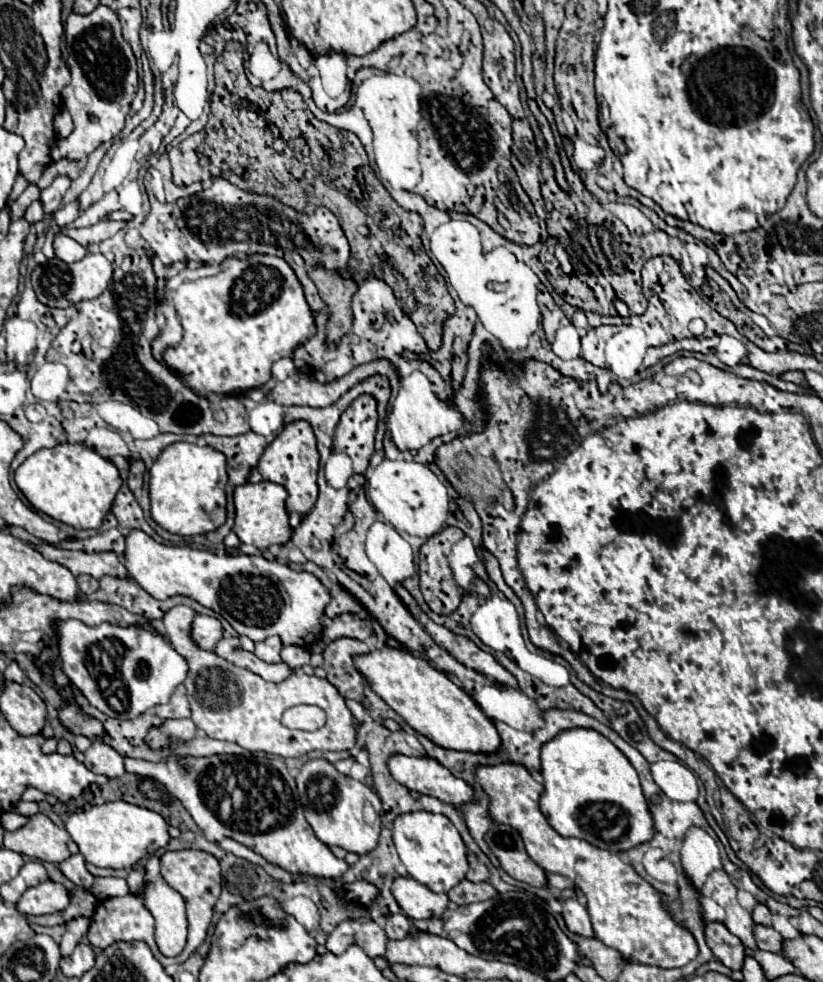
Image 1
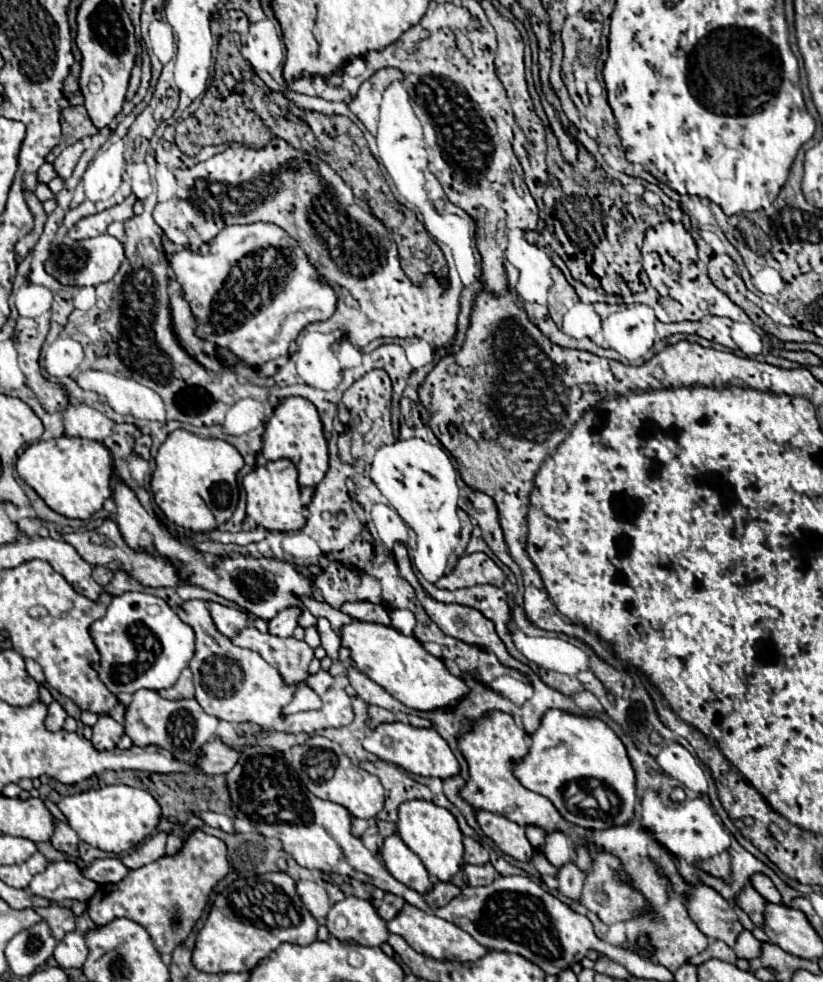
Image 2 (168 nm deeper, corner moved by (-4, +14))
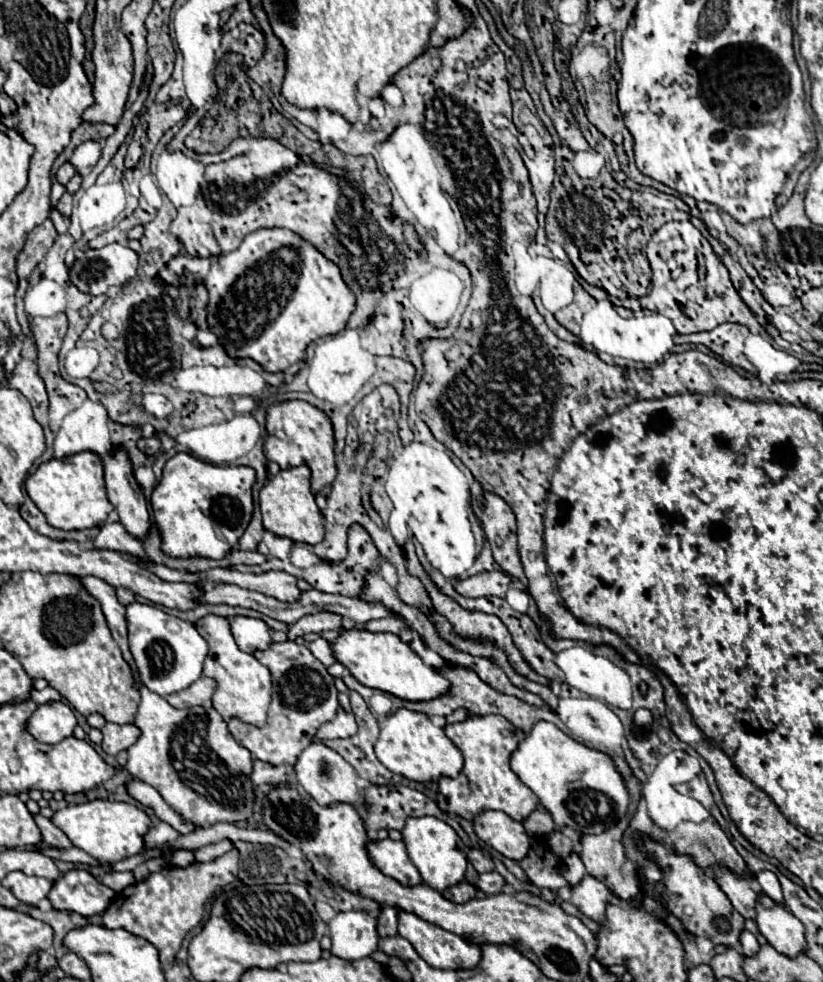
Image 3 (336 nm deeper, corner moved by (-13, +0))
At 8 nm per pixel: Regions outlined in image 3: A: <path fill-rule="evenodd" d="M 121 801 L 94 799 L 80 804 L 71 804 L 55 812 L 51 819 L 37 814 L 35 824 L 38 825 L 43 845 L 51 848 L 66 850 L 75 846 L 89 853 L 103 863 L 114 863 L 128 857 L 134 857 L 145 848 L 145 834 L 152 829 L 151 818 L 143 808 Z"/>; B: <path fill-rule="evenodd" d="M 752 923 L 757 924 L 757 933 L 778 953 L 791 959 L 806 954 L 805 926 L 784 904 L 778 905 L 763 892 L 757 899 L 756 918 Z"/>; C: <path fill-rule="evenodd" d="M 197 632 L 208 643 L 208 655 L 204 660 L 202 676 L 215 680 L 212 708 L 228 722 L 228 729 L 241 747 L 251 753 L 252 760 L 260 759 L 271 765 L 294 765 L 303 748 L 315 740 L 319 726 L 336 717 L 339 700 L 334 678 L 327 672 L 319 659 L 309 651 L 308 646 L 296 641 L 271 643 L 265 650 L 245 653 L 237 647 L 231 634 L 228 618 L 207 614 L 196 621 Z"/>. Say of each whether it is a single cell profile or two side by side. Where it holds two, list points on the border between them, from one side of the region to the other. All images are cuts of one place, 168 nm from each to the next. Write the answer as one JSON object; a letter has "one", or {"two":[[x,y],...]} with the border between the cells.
{"A":{"two":[[50,819],[62,832],[74,845]]},"B":"one","C":{"two":[[251,654],[270,673],[271,700],[266,722],[261,727],[234,717],[228,722]]}}

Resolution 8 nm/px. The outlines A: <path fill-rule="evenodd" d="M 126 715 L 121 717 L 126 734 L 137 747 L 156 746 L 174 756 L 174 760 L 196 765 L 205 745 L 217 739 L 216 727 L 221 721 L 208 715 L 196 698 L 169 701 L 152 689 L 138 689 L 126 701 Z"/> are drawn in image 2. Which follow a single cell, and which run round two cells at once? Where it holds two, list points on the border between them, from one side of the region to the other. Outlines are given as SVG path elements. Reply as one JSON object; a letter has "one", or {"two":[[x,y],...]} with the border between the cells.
{"A":"one"}

